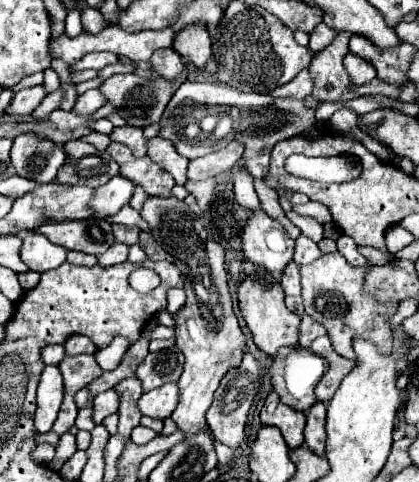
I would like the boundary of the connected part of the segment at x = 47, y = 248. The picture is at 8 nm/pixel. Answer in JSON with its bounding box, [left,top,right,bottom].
[21,232,67,272]

